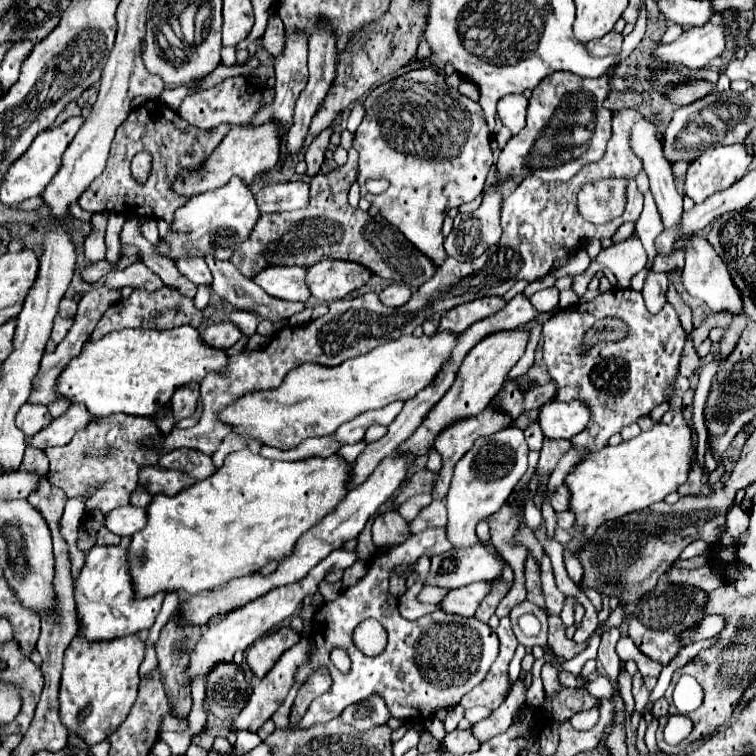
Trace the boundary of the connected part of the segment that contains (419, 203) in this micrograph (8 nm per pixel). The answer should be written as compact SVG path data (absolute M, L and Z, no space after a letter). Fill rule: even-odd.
M419 68L419 70L411 70L399 78L393 78L381 86L377 86L375 90L371 90L363 102L365 106L365 118L361 122L361 126L357 128L355 132L355 140L353 140L353 148L359 152L359 186L361 186L361 196L367 198L371 202L371 206L377 206L381 210L381 216L385 220L389 220L393 226L397 226L401 230L401 234L413 242L413 246L429 256L429 260L433 260L435 266L441 266L443 260L447 258L445 254L445 248L443 248L443 234L441 234L441 226L443 226L443 220L447 216L447 212L451 208L459 208L461 204L465 202L471 202L475 196L479 196L483 192L483 186L485 186L485 178L493 166L493 154L489 150L489 138L487 138L487 122L485 122L485 116L483 116L483 108L479 106L479 102L473 102L471 98L465 98L463 94L459 94L459 90L447 86L447 82L443 80L443 76L435 70L435 68ZM365 178L387 178L391 182L391 186L379 194L379 196L373 196L365 190Z

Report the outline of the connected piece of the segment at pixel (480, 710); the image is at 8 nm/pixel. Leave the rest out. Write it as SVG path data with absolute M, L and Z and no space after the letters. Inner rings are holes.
M475 706L475 708L465 711L465 719L471 722L471 724L475 724L475 722L485 720L489 714L491 714L491 710L489 710L489 708L485 708L485 706Z

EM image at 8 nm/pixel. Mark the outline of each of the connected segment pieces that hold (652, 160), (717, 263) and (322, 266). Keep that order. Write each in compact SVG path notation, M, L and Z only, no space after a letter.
M639 120L639 122L635 122L633 128L631 128L629 144L631 144L631 148L633 148L633 154L639 156L639 160L643 162L643 170L645 170L645 174L649 176L651 192L653 192L653 196L655 196L659 214L663 216L663 224L665 224L665 228L673 228L673 226L677 226L677 222L679 222L679 218L681 218L681 212L683 212L683 196L675 190L671 164L669 164L667 158L663 156L663 146L661 146L661 142L659 142L659 138L657 138L655 124L649 122L649 120Z
M685 236L675 248L683 248L687 250L687 262L681 270L681 282L687 290L689 296L703 300L711 312L721 312L721 310L731 310L733 314L743 312L743 304L741 304L741 294L737 292L723 260L715 254L715 250L711 248L711 244L701 238L701 236Z
M321 260L307 268L305 284L319 302L331 302L345 298L349 292L367 284L371 274L361 264L341 260Z

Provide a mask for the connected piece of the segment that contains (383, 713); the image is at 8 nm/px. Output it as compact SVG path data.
M373 694L373 696L369 696L363 702L357 702L357 704L347 706L343 710L341 718L343 718L345 724L351 724L359 732L363 732L363 730L369 730L369 728L387 724L387 720L391 718L391 714L389 714L385 702L381 700L381 696Z

